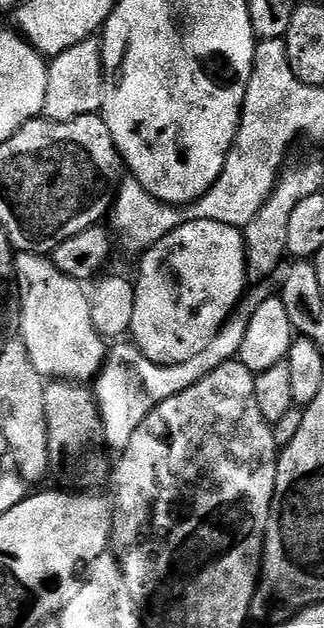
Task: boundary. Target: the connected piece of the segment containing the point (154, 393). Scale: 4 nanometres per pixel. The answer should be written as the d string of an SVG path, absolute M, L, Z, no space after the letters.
M267 280L254 283L239 299L234 312L223 321L223 327L219 329L217 336L213 336L209 348L193 356L193 360L185 360L181 364L168 366L157 364L149 360L149 356L140 352L138 346L127 340L116 341L108 349L107 359L103 361L103 368L99 371L98 378L94 379L93 389L95 403L99 405L101 420L105 428L107 448L112 455L121 455L125 452L125 448L129 448L129 440L133 440L133 432L141 428L141 420L145 420L145 416L149 416L149 412L153 412L157 404L169 400L169 396L177 396L177 392L185 392L185 388L193 388L197 380L209 376L209 372L213 372L221 364L238 359L250 317L262 302L273 296L271 284Z

